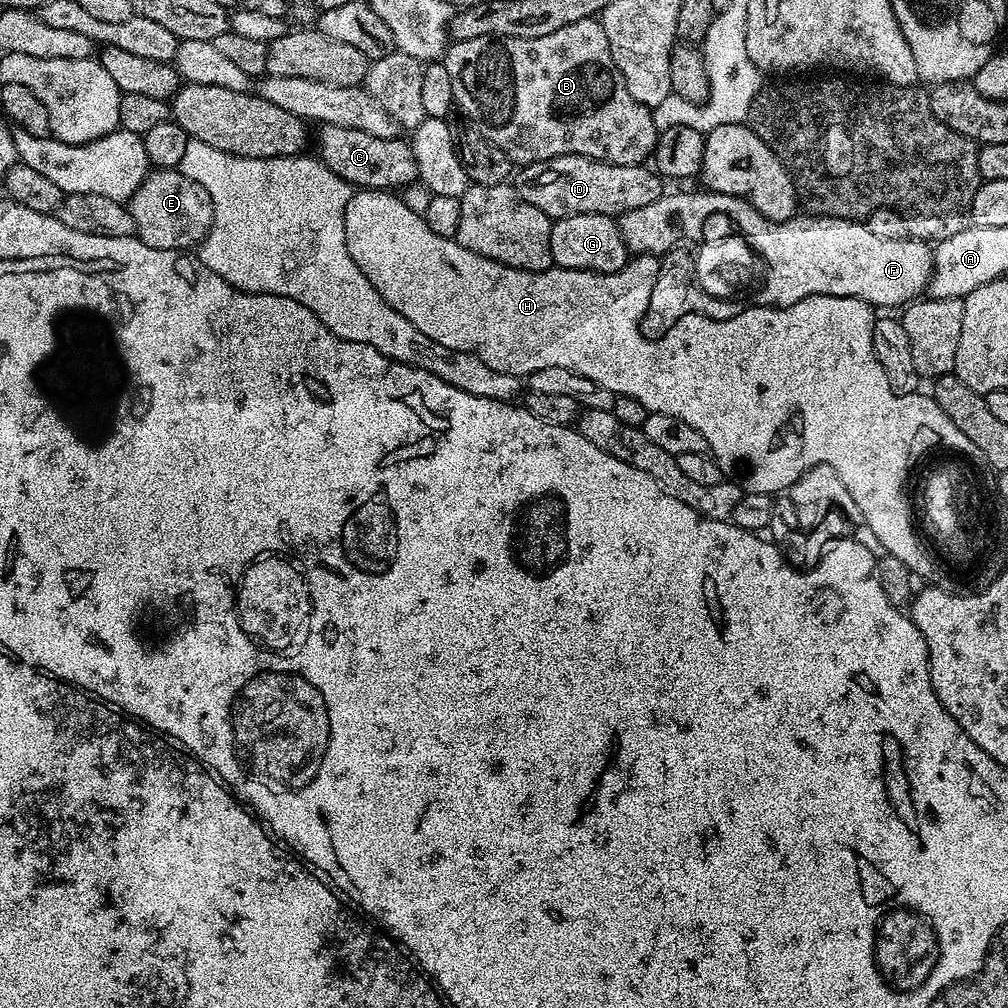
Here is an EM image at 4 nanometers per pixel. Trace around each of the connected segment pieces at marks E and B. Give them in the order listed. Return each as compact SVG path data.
M174 168L149 171L142 186L127 201L134 218L135 235L146 246L158 250L192 250L201 244L212 225L214 206L210 194L196 180L186 178Z
M593 18L582 22L573 22L571 26L562 26L562 30L554 30L554 34L545 34L543 38L506 38L505 36L483 36L482 38L466 38L449 43L442 63L450 74L453 86L455 107L461 108L473 128L488 139L498 150L508 155L513 165L523 166L542 162L559 156L585 156L591 160L604 160L608 164L644 164L656 151L656 138L658 129L654 118L653 109L645 104L639 104L632 97L630 90L626 90L626 82L622 74L616 69L614 58L610 54L610 42L606 42L606 30L600 25L599 19Z

